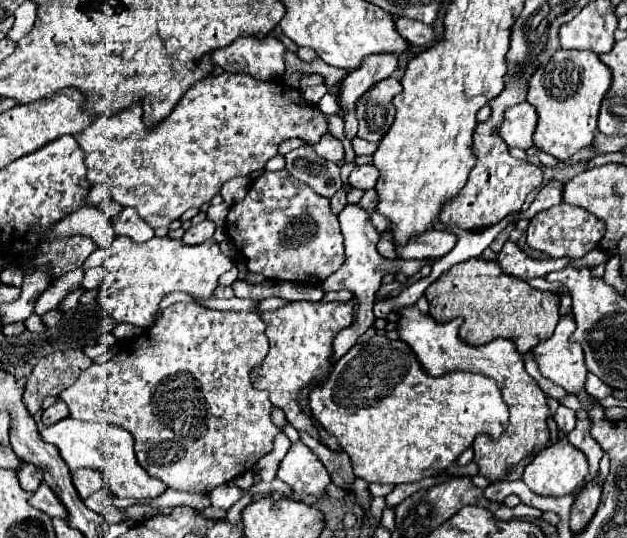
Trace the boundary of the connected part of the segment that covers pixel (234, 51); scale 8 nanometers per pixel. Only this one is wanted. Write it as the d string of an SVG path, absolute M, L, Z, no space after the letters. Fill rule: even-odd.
M266 36L262 40L258 38L238 38L230 46L218 48L212 52L212 60L216 66L224 68L226 72L244 72L258 80L276 80L284 74L284 56L288 48L278 40L276 36Z

